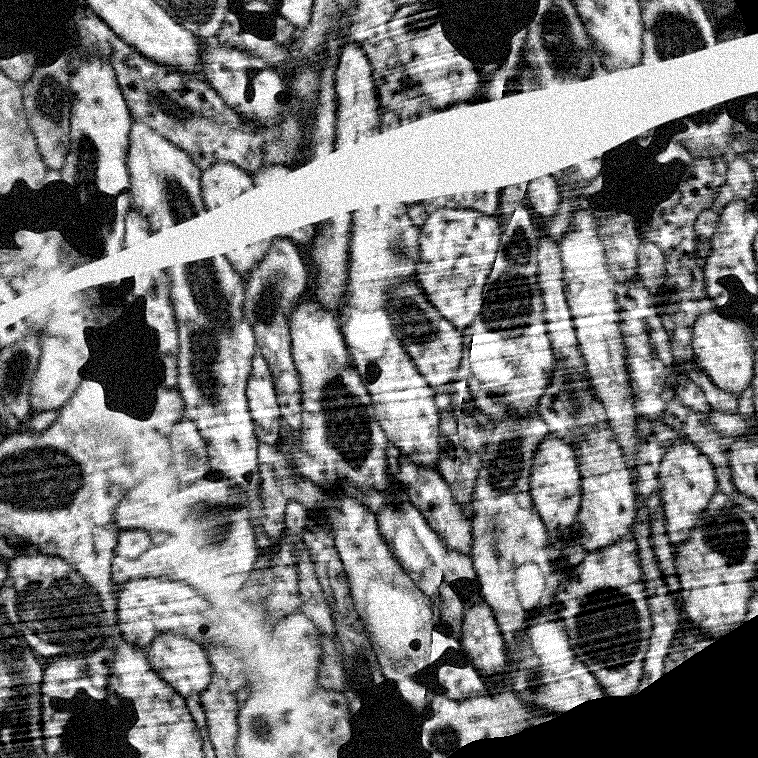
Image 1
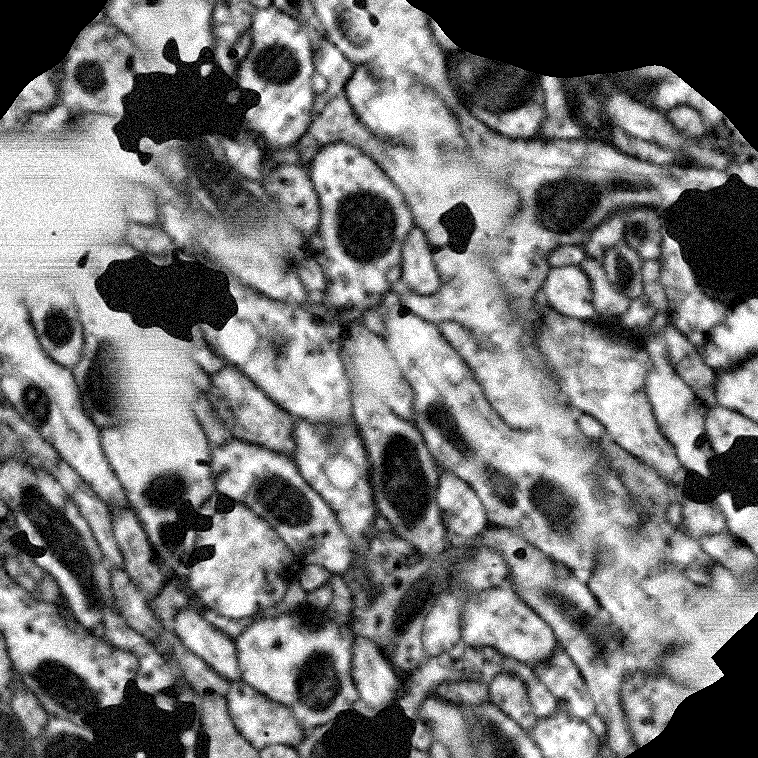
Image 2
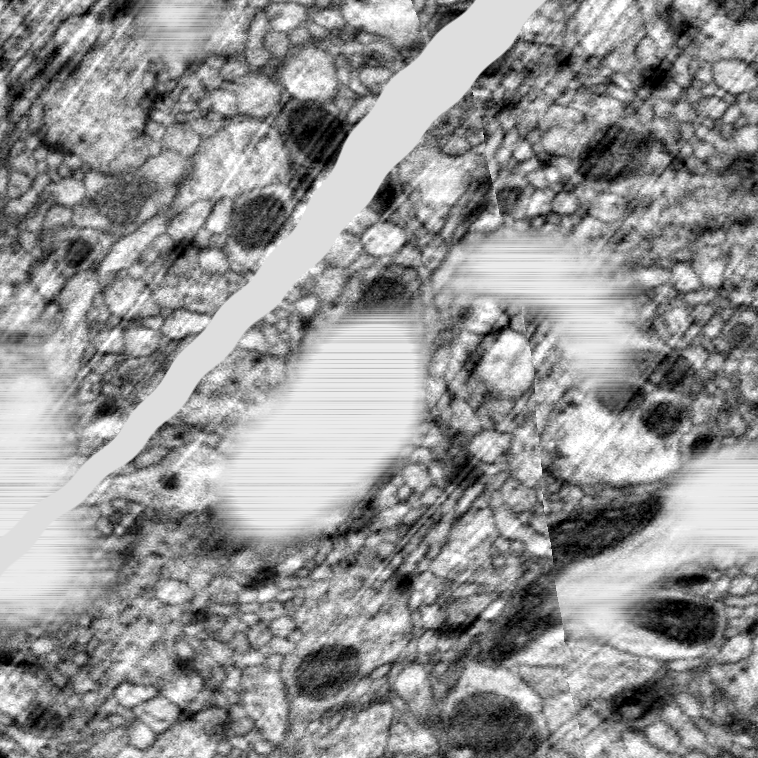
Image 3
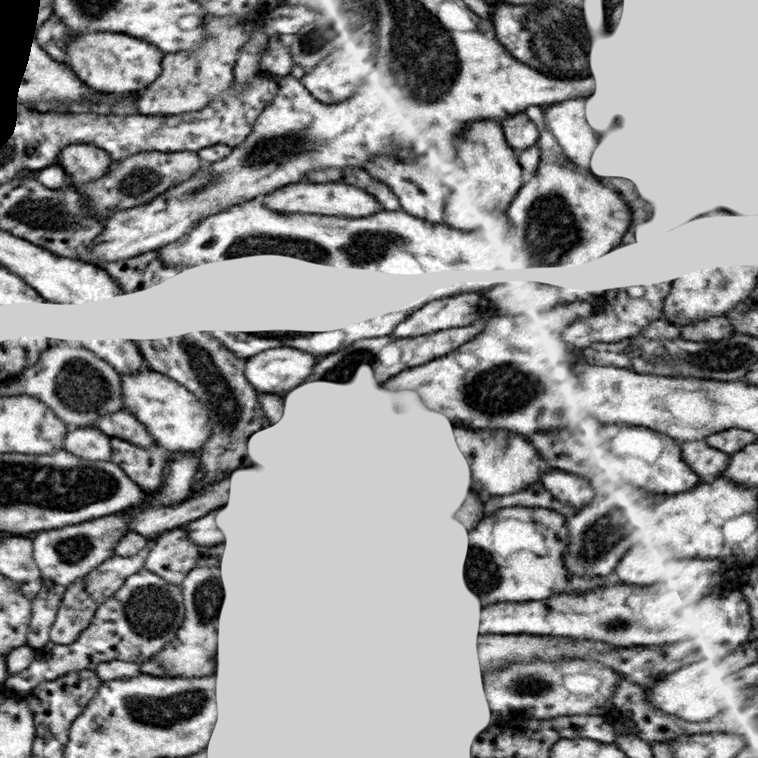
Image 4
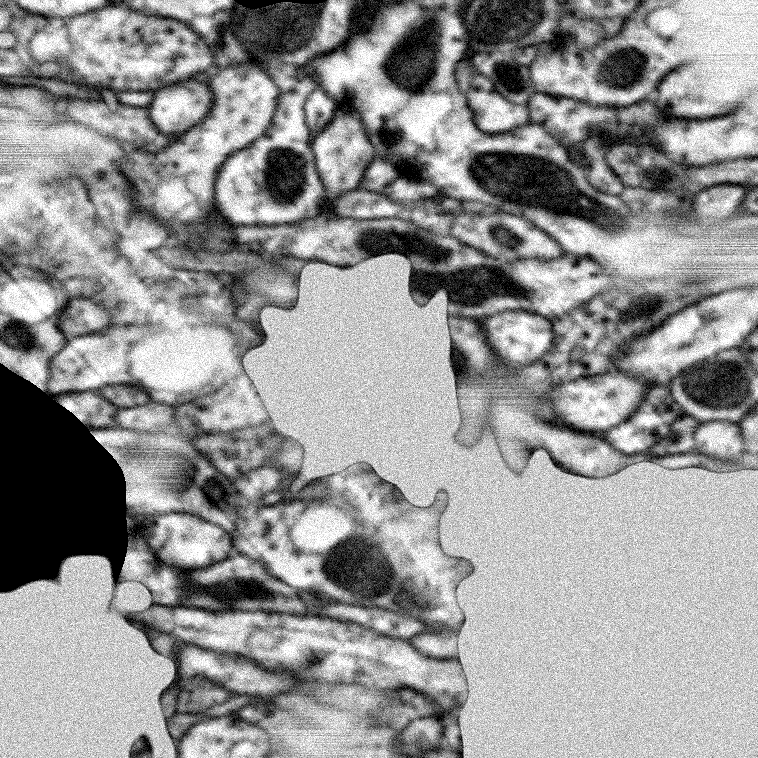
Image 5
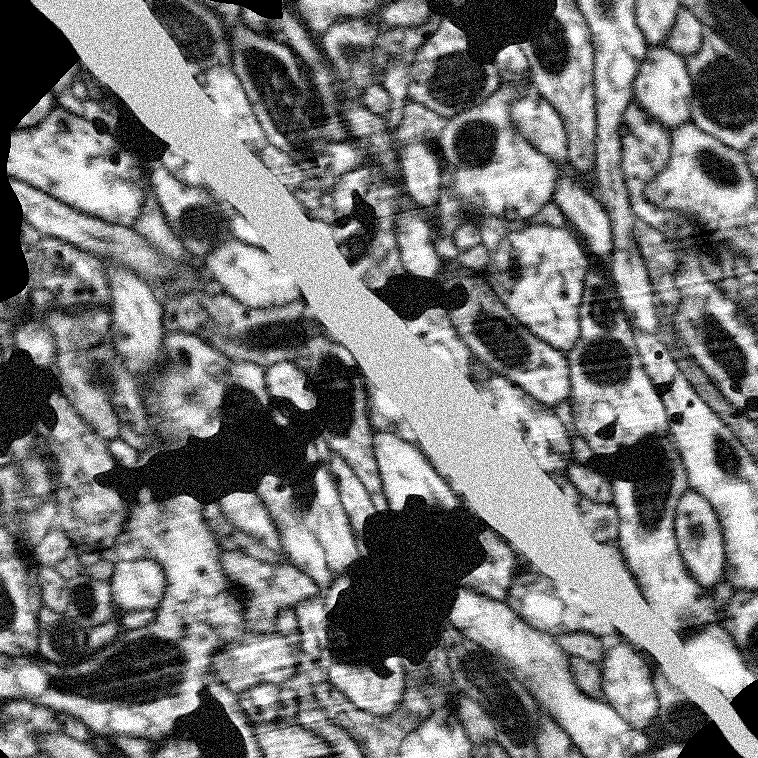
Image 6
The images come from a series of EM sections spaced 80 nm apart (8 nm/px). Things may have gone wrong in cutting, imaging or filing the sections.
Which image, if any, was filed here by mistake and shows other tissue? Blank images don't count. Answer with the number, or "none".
3

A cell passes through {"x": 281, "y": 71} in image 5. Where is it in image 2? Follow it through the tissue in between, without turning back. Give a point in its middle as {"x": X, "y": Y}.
{"x": 366, "y": 222}

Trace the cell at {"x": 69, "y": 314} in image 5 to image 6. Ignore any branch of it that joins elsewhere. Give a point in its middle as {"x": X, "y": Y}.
{"x": 560, "y": 754}

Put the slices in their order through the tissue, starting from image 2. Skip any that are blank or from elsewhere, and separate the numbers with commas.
2, 6, 4, 1, 5

